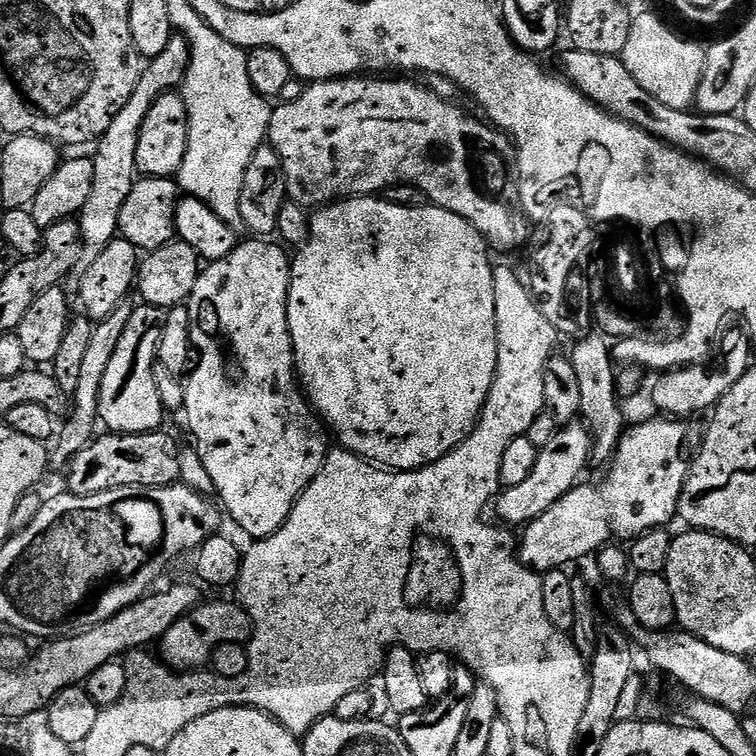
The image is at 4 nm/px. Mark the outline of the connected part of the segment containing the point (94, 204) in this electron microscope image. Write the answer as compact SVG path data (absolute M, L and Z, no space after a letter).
M179 34L173 35L172 40L166 42L166 50L162 50L162 54L143 65L138 82L134 86L134 94L130 94L130 102L126 102L126 106L122 106L122 110L114 114L110 130L106 130L106 134L102 134L95 145L96 156L91 157L94 186L90 186L90 198L86 198L86 206L78 217L82 256L85 261L98 258L98 254L102 254L102 250L106 250L106 246L110 246L110 242L117 239L122 205L138 179L136 151L142 122L146 122L146 114L150 114L154 102L162 94L179 89L183 85L189 62L188 41Z

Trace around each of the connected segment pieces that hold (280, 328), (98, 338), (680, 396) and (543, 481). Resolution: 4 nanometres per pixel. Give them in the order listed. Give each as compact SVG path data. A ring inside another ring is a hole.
M248 238L248 241L237 243L236 249L226 258L211 261L201 271L200 277L194 282L192 295L186 301L186 307L190 314L190 326L188 332L192 336L192 347L195 355L200 355L200 361L195 361L190 375L186 380L186 398L182 409L182 416L188 419L188 428L192 431L194 447L198 458L202 458L202 466L210 474L210 482L216 487L215 495L220 496L219 503L223 511L245 532L252 536L253 541L267 540L290 518L290 510L294 510L296 500L314 482L318 470L322 470L324 459L328 456L330 445L326 435L325 425L316 415L311 404L308 403L296 374L296 358L292 354L292 339L288 329L288 278L290 275L290 256L283 252L285 249L279 243L269 242L264 238Z
M128 302L120 304L115 308L114 313L108 315L107 318L99 321L93 327L92 337L90 338L88 349L86 349L86 355L82 361L82 370L78 377L78 390L70 400L72 421L69 424L67 421L63 425L60 439L54 445L54 451L50 456L53 465L67 465L87 444L92 443L97 435L96 428L98 429L100 418L98 402L100 401L100 391L102 390L102 378L106 378L106 366L110 366L110 359L114 356L114 350L117 349L118 342L121 341L122 334L125 333L126 326L132 317L134 308L133 305L130 305L131 303Z
M739 331L723 333L719 344L721 343L720 360L724 363L724 368L718 369L717 372L711 372L708 368L692 368L693 366L661 371L657 375L660 377L657 378L656 385L652 388L652 404L660 411L657 413L668 418L685 418L684 416L696 416L699 412L707 413L715 409L722 397L734 386L734 382L738 382L738 378L742 378L742 374L750 367L750 337L747 331Z
M569 422L563 425L556 431L554 438L550 438L550 442L540 448L538 462L534 462L534 471L518 486L504 488L497 495L494 501L495 519L508 526L531 524L533 520L546 514L546 510L550 510L550 506L554 506L554 502L558 502L571 488L581 483L580 475L583 474L584 467L589 467L591 458L592 437L583 423Z

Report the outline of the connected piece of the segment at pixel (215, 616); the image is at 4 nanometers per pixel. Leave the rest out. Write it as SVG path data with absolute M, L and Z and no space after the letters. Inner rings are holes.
M216 600L213 604L207 602L187 612L170 630L166 630L164 639L159 641L159 655L167 667L180 674L188 674L191 668L200 668L209 663L212 655L223 644L247 645L252 638L252 619L239 603L227 604L224 600Z

